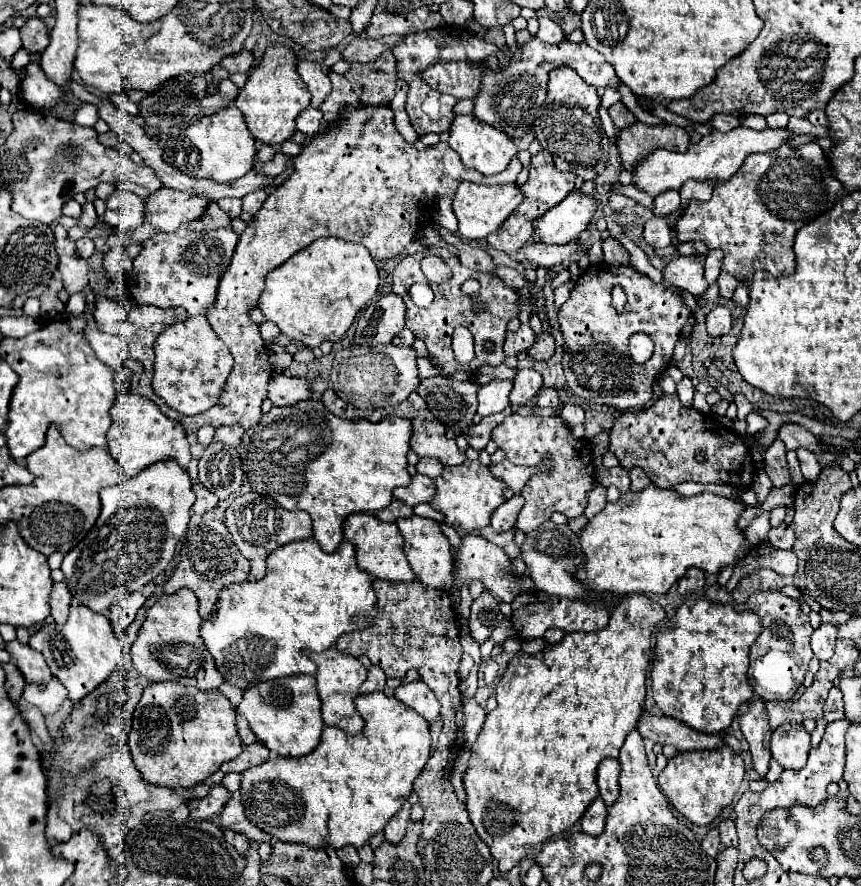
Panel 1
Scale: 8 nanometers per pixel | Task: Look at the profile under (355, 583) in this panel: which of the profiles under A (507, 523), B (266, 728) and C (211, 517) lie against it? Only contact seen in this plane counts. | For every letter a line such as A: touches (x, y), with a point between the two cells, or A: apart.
A: apart
B: touches (277, 678)
C: touches (220, 592)

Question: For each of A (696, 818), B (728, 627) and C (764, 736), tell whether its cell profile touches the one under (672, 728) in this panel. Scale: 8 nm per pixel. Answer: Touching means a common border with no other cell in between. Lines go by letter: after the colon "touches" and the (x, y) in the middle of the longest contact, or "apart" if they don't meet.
A: touches (701, 749)
B: touches (689, 726)
C: apart

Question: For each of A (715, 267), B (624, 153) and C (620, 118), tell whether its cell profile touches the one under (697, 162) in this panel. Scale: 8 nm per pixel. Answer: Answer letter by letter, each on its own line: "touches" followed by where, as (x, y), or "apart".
A: apart
B: touches (671, 150)
C: apart

